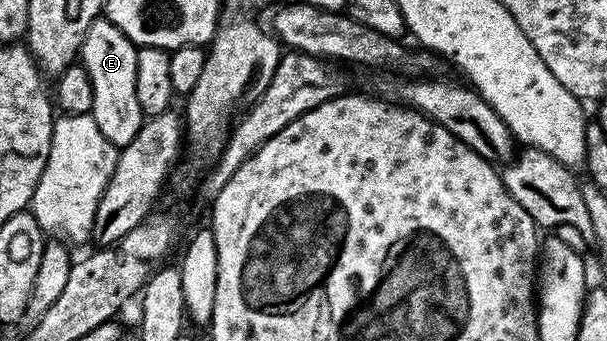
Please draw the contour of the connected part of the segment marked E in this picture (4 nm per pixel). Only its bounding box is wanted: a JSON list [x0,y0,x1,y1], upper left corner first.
[80,18,144,150]

